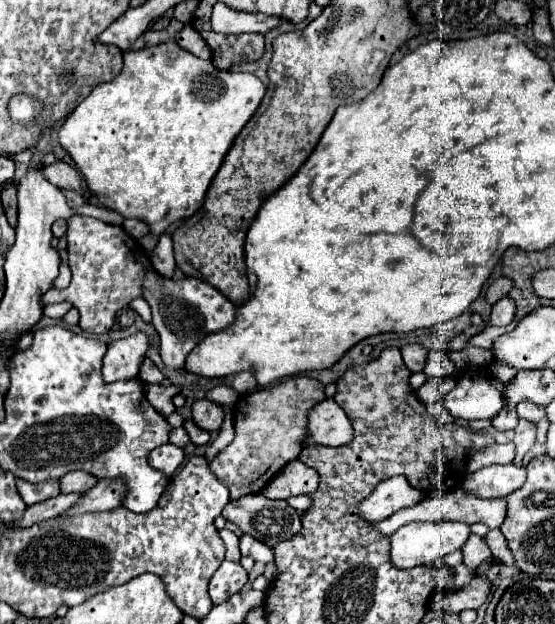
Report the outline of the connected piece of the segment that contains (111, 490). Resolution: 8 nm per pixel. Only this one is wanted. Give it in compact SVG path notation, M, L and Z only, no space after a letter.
M99 480L89 492L81 496L81 504L69 508L69 516L73 514L85 514L85 512L101 512L101 510L111 510L121 504L125 490L121 480Z

